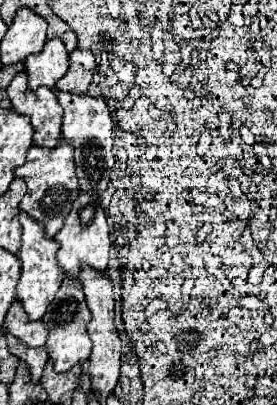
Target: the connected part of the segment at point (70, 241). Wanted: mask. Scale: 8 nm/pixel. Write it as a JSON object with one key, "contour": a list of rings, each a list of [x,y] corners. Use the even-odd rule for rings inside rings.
{"contour":[[[78,192],[78,198],[72,204],[72,210],[68,214],[68,218],[64,220],[62,230],[54,236],[60,242],[60,250],[58,250],[58,262],[64,268],[66,276],[70,278],[78,278],[80,274],[80,264],[88,262],[90,266],[94,266],[98,272],[104,272],[104,268],[108,266],[108,254],[110,254],[110,230],[108,230],[108,222],[106,222],[106,214],[98,202],[98,196],[88,196],[86,192]]]}

